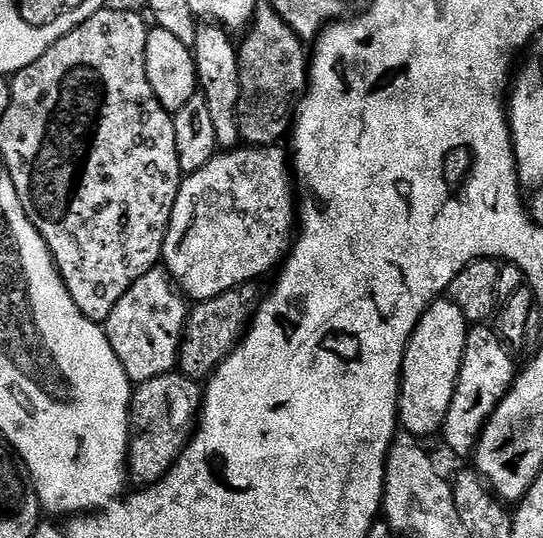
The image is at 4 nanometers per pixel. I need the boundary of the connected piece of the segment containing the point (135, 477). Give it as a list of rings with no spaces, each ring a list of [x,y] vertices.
[[[165,372],[137,385],[130,398],[130,454],[128,480],[139,489],[160,482],[190,443],[202,407],[204,392],[199,381],[189,380],[181,372]]]

